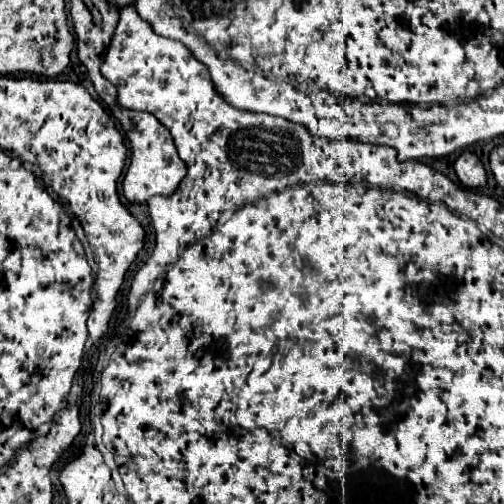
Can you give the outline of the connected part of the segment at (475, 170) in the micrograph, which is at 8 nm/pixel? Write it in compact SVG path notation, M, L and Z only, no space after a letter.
M463 152L457 160L455 160L455 174L459 178L459 182L465 188L483 188L487 184L487 174L485 168L481 164L481 160L471 154L471 152Z

